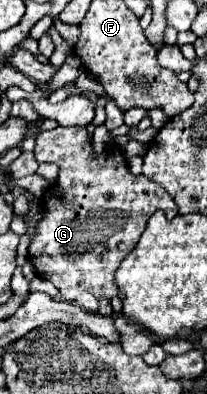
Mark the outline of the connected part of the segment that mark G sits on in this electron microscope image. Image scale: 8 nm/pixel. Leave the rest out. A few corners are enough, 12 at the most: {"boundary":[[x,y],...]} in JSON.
{"boundary":[[85,127],[38,132],[58,164],[28,248],[68,302],[116,296],[150,216],[178,214],[130,174],[120,148],[94,160]]}

